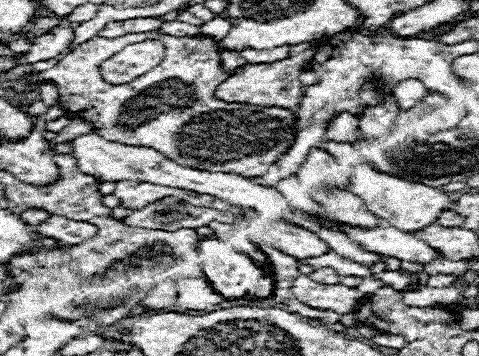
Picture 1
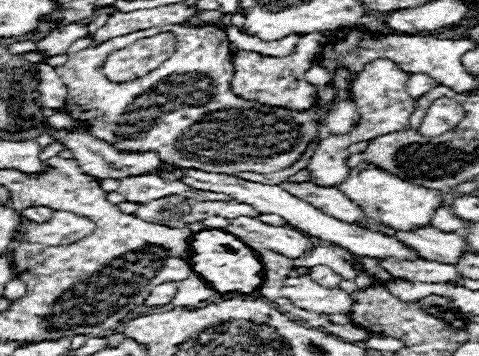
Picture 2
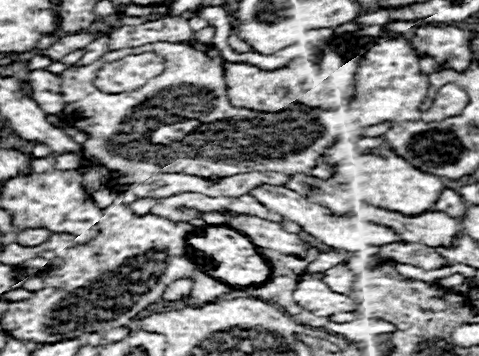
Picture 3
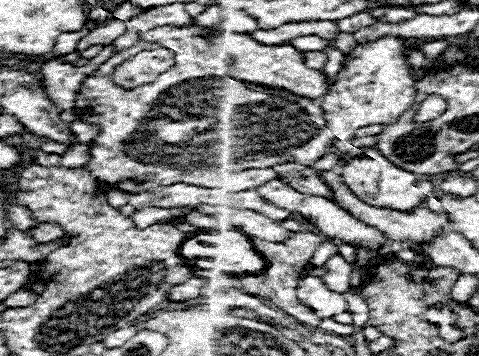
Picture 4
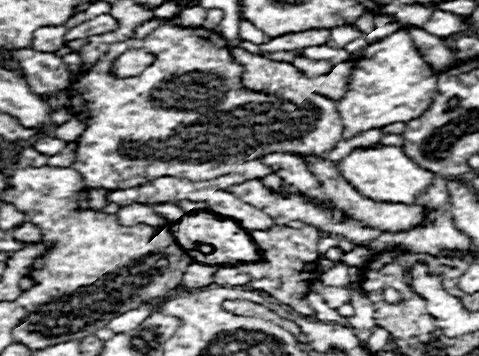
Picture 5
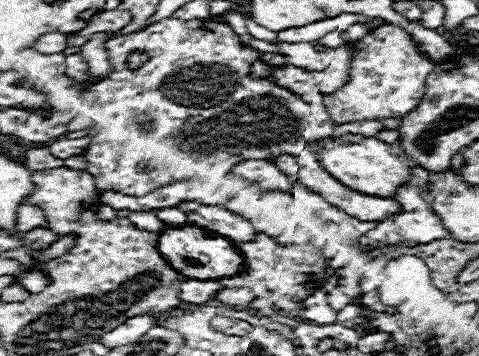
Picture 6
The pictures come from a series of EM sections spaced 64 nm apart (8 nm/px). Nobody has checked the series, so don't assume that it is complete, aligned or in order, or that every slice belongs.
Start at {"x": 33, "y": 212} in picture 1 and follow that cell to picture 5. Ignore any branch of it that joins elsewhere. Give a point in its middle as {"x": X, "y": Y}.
{"x": 28, "y": 233}

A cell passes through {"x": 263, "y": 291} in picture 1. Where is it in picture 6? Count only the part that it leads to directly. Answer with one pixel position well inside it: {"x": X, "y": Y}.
{"x": 198, "y": 255}

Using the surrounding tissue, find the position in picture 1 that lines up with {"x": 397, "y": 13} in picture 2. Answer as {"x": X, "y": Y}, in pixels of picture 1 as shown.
{"x": 395, "y": 16}

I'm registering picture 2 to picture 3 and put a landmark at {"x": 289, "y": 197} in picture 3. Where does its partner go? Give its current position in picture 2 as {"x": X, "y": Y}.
{"x": 275, "y": 194}

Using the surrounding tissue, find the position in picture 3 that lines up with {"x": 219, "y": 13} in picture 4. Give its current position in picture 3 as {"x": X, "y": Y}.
{"x": 219, "y": 27}

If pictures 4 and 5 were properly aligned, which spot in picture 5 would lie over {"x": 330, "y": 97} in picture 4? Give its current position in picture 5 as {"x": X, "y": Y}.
{"x": 346, "y": 97}

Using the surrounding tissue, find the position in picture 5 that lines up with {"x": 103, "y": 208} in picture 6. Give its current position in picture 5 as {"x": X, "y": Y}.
{"x": 91, "y": 205}

